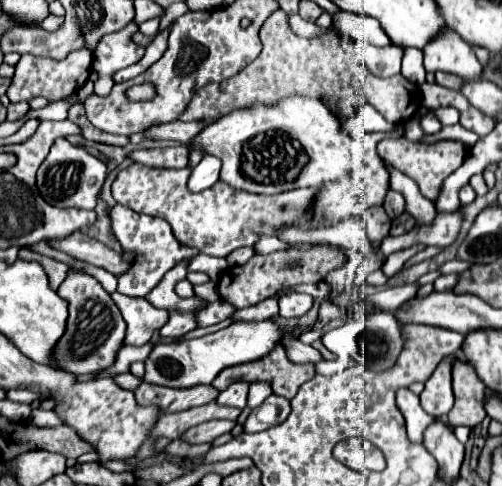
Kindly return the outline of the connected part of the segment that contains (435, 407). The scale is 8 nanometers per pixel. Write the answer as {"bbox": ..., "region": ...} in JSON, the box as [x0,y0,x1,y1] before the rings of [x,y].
{"bbox":[421,356,457,418],"region":[[[449,356],[435,368],[435,372],[425,382],[425,390],[421,392],[421,406],[433,418],[447,414],[453,406],[453,390],[451,390],[451,362],[457,356]]]}

